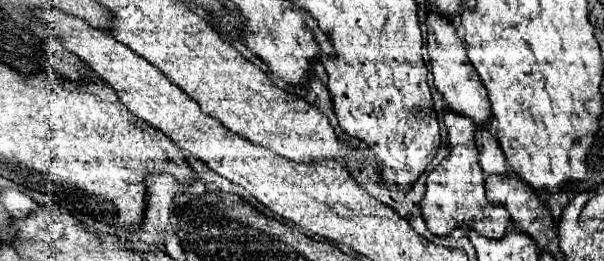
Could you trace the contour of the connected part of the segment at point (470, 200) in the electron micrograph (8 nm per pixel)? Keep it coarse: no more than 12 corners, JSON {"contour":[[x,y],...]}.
{"contour":[[444,109],[448,155],[430,171],[422,217],[434,235],[474,225],[498,239],[470,117]]}

